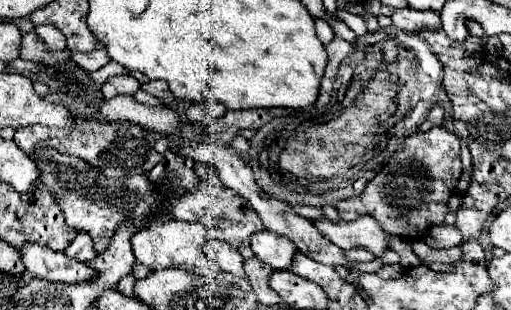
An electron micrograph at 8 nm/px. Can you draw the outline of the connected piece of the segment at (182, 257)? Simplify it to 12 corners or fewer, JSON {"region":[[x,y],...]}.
{"region":[[202,223],[154,225],[132,237],[138,263],[210,277]]}

